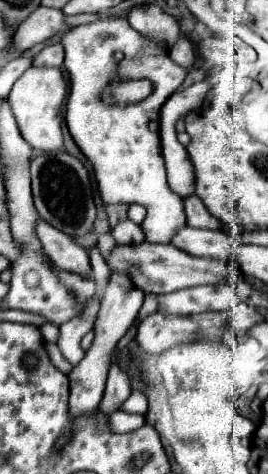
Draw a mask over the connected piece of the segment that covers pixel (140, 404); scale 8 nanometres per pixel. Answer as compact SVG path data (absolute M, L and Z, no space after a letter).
M127 399L121 407L123 411L129 411L129 413L145 413L147 411L147 399Z

